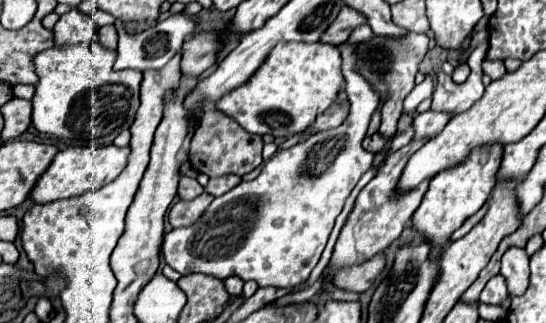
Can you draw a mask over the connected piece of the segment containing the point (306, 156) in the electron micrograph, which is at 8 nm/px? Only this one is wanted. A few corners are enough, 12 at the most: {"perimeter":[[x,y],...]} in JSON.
{"perimeter":[[342,43],[350,113],[166,233],[180,275],[308,279],[344,201],[378,91]]}

